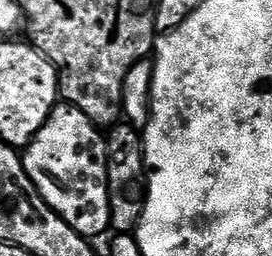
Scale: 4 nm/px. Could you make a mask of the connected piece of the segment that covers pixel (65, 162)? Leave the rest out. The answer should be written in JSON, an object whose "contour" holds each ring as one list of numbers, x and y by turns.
{"contour":[[57,103,44,126,23,150,24,170,45,203,74,231,97,239,110,229,110,195,106,179,106,137,78,107]]}

